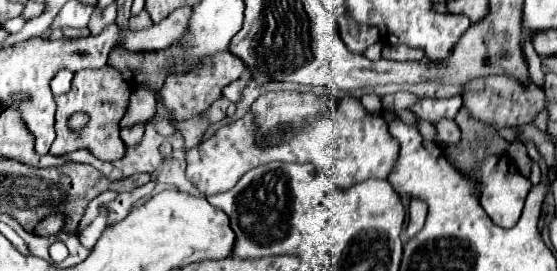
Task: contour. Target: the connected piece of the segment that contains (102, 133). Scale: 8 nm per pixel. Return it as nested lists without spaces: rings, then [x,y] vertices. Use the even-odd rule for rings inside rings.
[[[102,67],[102,69],[84,69],[78,71],[72,79],[72,87],[68,93],[54,97],[56,101],[56,139],[52,143],[50,155],[62,157],[78,149],[90,149],[96,159],[102,161],[118,161],[126,153],[126,145],[120,139],[120,121],[128,109],[130,99],[130,87],[122,81],[120,71],[114,67]],[[74,113],[86,113],[90,121],[82,131],[72,131],[68,127],[68,119]]]

